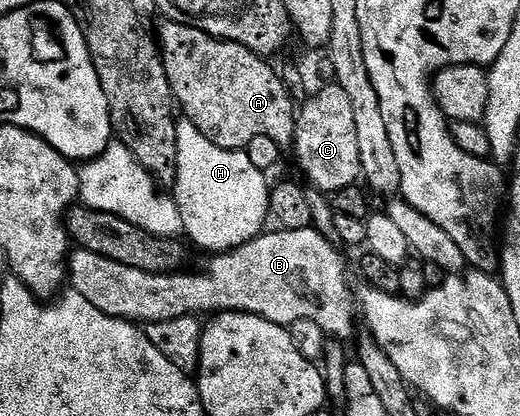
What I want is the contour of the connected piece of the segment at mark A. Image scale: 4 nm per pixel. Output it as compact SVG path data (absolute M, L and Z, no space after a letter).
M165 19L162 22L161 30L156 30L155 37L159 42L167 79L171 83L174 102L179 106L184 120L195 123L195 127L199 127L199 131L203 131L211 143L224 149L244 150L255 135L267 135L267 139L275 139L275 143L282 147L292 146L297 126L295 105L293 109L294 94L282 81L280 72L269 66L272 64L266 58L239 43L213 37L207 31L196 29L183 21Z

